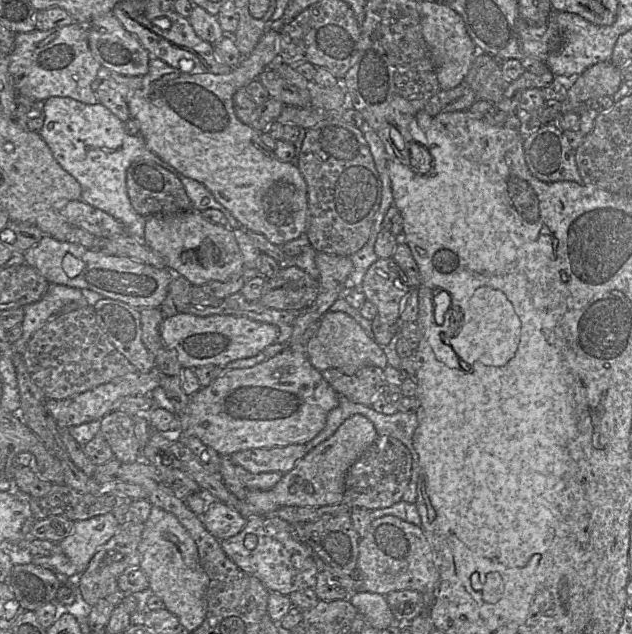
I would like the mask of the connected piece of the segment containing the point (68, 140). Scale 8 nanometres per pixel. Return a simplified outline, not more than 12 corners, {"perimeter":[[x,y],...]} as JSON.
{"perimeter":[[43,103],[39,134],[81,200],[143,242],[126,172],[137,160],[179,179],[197,212],[219,204],[150,151],[101,103]]}

